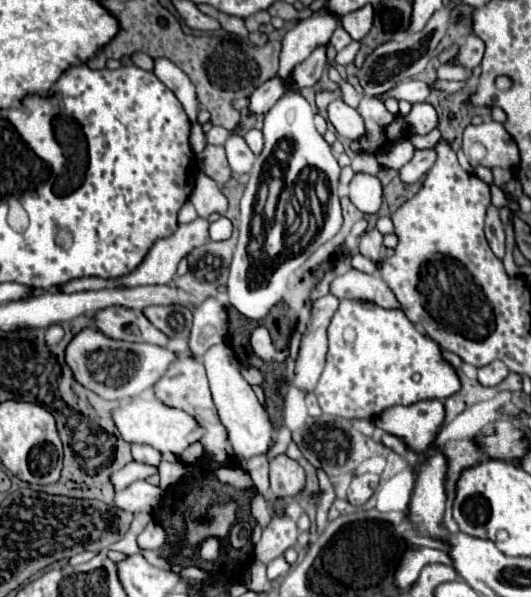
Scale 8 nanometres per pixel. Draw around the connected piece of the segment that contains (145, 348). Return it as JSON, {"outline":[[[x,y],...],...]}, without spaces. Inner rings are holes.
{"outline":[[[94,327],[82,329],[66,345],[66,363],[70,363],[74,379],[78,379],[82,387],[94,391],[96,395],[108,401],[136,397],[144,389],[150,389],[174,359],[176,355],[166,347],[150,345],[150,343],[116,341],[110,339],[108,335],[102,335],[102,331]]]}

